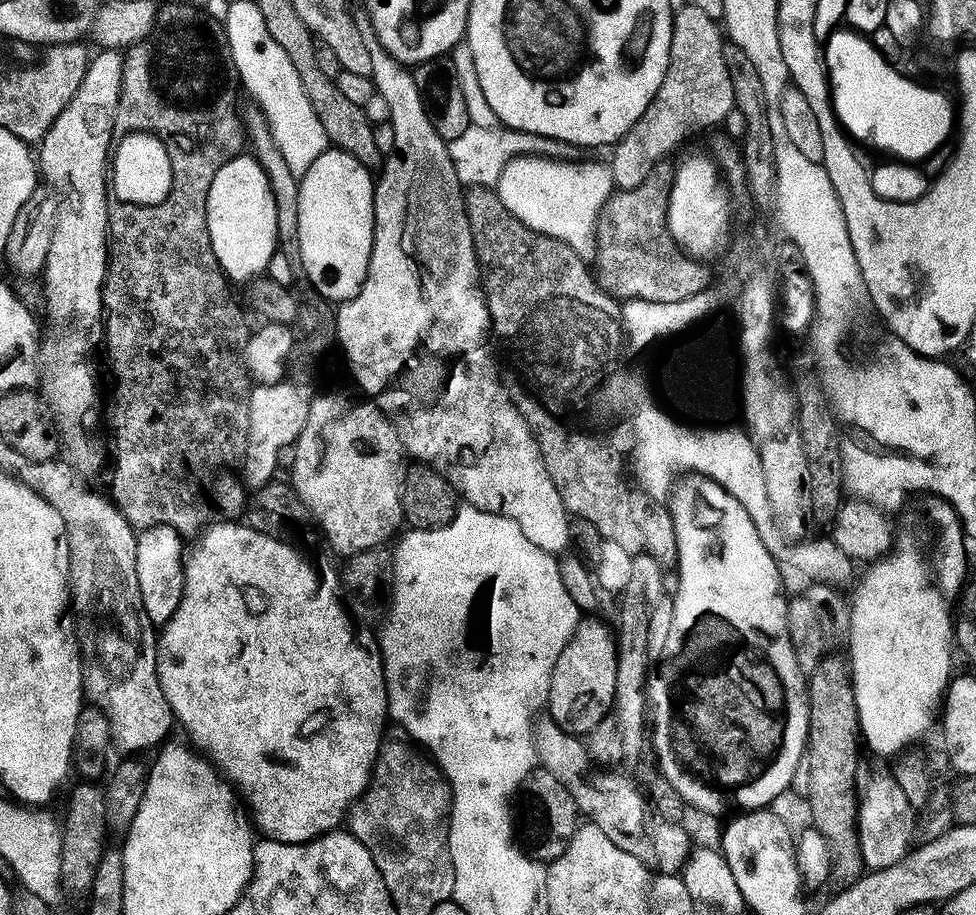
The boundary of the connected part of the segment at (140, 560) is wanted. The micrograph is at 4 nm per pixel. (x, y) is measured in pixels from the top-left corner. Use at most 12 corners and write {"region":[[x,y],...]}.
{"region":[[147,525],[136,540],[143,608],[163,626],[184,593],[183,537]]}

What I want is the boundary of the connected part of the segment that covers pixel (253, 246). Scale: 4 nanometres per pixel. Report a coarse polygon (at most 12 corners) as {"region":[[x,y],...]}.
{"region":[[249,154],[224,163],[206,198],[229,281],[267,273],[278,210]]}

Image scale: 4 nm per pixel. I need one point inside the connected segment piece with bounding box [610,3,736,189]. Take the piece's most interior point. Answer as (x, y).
(695, 93)

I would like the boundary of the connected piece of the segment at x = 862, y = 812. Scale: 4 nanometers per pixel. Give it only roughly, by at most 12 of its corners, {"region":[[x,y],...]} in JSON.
{"region":[[896,778],[863,787],[856,830],[863,865],[900,861],[916,810]]}

